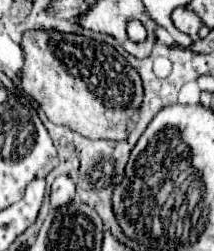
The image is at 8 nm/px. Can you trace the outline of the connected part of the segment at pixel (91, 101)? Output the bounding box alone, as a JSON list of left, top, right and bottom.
[21,32,143,140]

